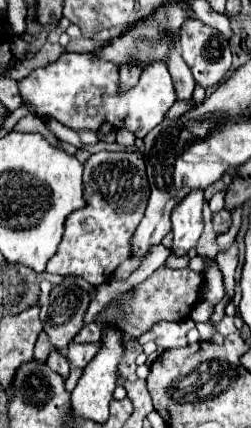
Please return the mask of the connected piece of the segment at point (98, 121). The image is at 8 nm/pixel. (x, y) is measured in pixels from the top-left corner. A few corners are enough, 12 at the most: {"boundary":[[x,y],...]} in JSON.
{"boundary":[[63,53],[19,81],[73,131],[145,137],[177,101],[165,61],[121,93],[119,67]]}

